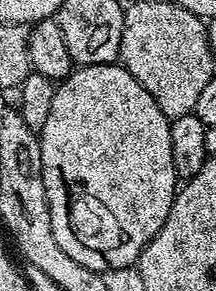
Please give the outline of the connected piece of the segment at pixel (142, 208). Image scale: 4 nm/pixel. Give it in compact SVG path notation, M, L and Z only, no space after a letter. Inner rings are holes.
M114 63L96 64L94 66L79 66L71 70L70 74L54 88L52 97L52 109L48 112L48 122L40 132L42 144L40 145L40 161L42 162L42 176L44 177L44 189L48 197L48 209L52 217L52 233L56 233L56 245L72 257L72 261L80 261L88 269L105 273L112 269L124 269L135 266L140 253L160 233L168 213L172 209L172 201L176 194L176 176L172 165L172 137L170 136L170 120L164 113L160 113L160 105L132 77L125 67Z

